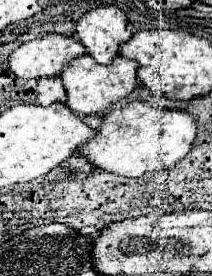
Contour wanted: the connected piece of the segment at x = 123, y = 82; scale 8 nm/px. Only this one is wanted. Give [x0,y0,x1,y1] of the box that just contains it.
[61,53,137,115]

